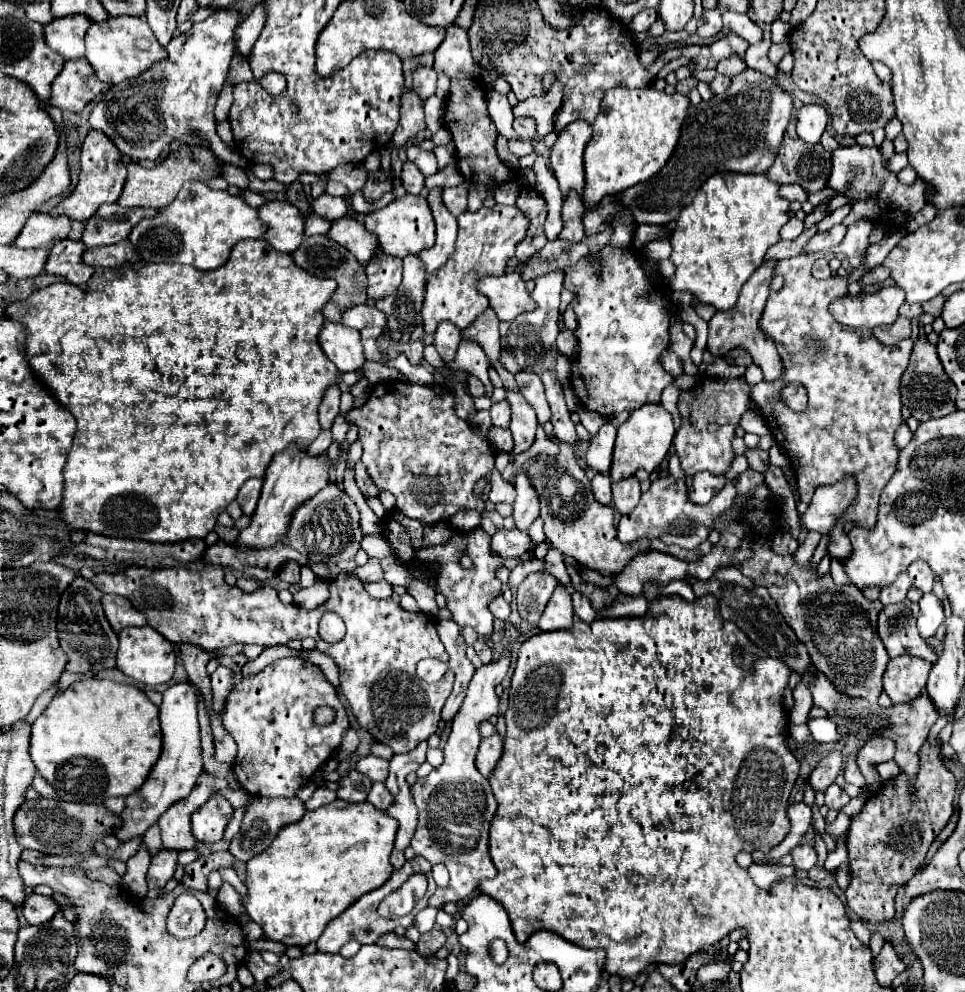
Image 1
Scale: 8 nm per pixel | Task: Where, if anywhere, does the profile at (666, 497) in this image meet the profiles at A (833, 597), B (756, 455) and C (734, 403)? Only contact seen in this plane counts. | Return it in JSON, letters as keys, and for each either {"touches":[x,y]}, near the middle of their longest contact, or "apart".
{"A":{"touches":[722,514]},"B":{"touches":[747,460]},"C":{"touches":[729,465]}}

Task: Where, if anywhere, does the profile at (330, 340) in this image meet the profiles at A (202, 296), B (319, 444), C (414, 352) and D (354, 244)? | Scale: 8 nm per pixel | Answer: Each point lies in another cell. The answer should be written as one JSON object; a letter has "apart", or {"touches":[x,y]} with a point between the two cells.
{"A":{"touches":[323,350]},"B":"apart","C":"apart","D":"apart"}

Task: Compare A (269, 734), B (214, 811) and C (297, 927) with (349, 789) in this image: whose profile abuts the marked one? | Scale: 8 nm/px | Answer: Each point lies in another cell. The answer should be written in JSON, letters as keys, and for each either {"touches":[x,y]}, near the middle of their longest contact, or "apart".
{"A":"apart","B":"apart","C":{"touches":[351,802]}}

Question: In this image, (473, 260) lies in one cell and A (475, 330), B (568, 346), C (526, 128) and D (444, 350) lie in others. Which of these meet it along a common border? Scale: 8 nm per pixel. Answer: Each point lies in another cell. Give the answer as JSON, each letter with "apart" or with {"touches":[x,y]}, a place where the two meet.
{"A":{"touches":[475,319]},"B":"apart","C":"apart","D":{"touches":[450,322]}}

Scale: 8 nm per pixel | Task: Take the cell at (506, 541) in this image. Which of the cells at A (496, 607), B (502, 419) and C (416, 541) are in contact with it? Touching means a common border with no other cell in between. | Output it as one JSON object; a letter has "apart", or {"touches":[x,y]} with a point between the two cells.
{"A":"apart","B":"apart","C":{"touches":[495,552]}}

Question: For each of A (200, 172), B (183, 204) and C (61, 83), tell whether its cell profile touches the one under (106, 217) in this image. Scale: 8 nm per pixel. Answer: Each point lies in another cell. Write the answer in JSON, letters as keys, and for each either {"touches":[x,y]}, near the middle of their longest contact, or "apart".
{"A":{"touches":[138,207]},"B":{"touches":[143,219]},"C":"apart"}

